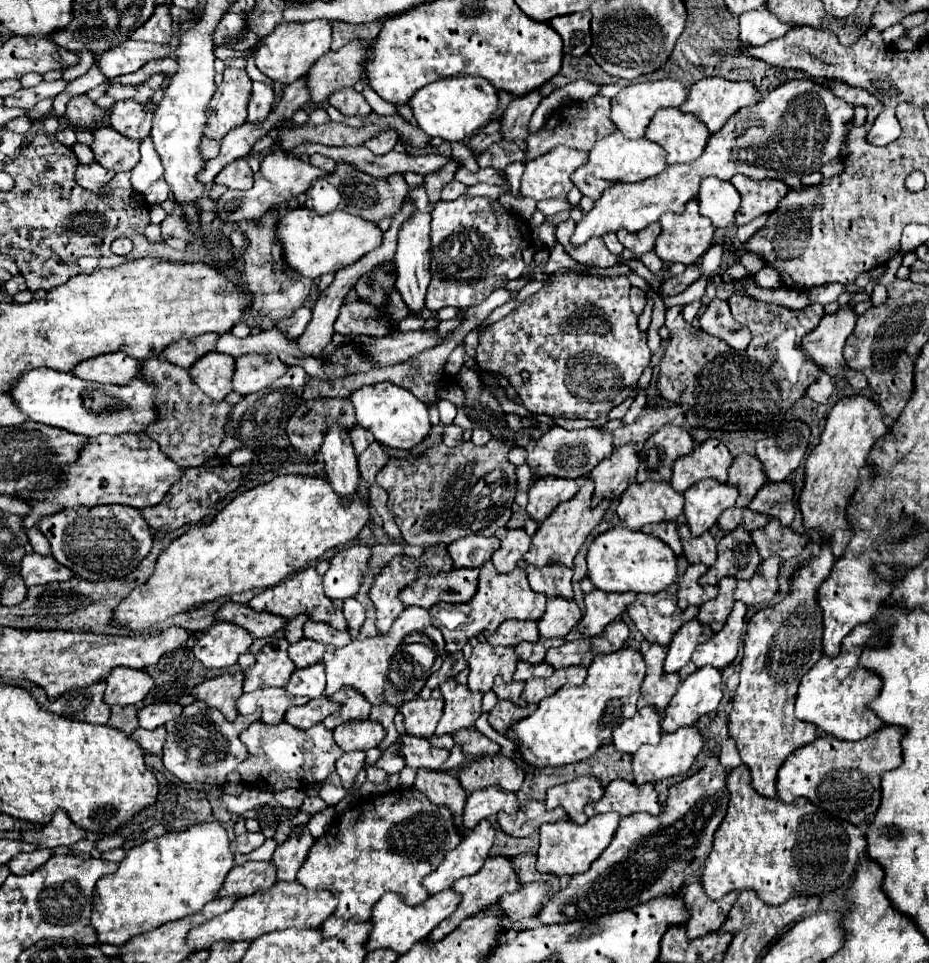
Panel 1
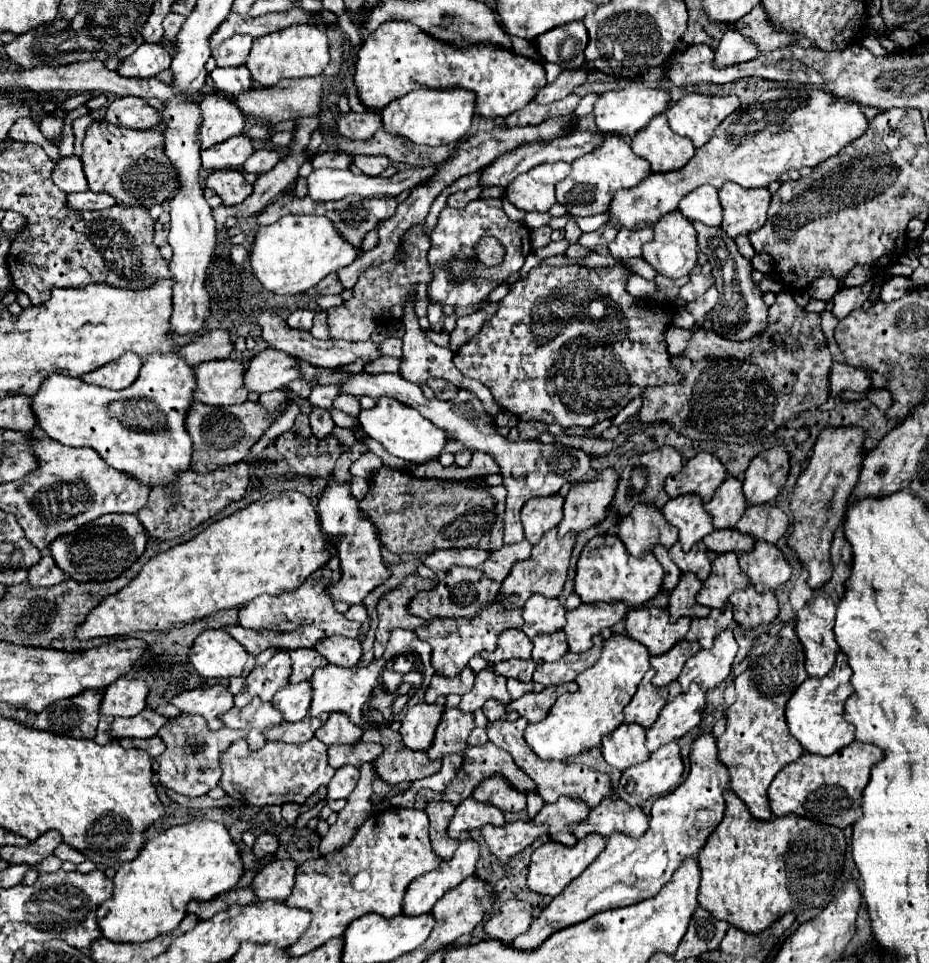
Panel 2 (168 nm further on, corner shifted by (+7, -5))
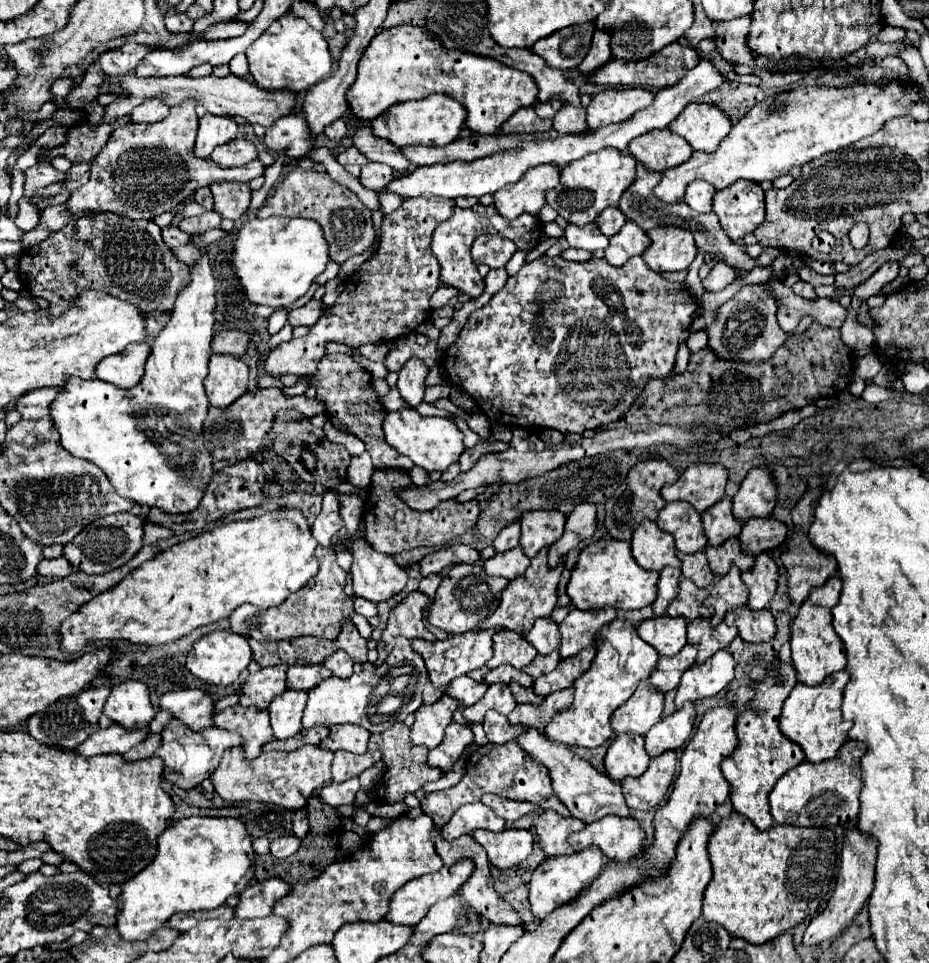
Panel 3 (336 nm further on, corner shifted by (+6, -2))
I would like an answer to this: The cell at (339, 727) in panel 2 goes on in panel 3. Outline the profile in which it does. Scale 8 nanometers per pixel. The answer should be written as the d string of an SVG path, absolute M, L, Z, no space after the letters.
M343 724L329 732L329 738L321 742L323 748L335 752L335 750L347 750L353 754L367 752L369 732L365 728L359 728L357 724Z

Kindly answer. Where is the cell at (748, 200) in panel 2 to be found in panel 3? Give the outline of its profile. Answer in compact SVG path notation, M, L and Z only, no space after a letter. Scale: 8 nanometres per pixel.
M737 180L731 186L715 192L713 212L731 240L741 240L761 226L765 218L765 192L759 184Z

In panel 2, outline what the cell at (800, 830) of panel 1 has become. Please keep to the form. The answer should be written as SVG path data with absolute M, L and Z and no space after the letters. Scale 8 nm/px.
M732 789L724 791L724 801L726 801L724 819L708 837L706 845L698 855L698 865L702 873L698 903L706 911L710 911L716 919L724 919L748 933L764 931L784 911L826 907L826 903L830 903L830 899L836 893L844 869L844 855L848 849L844 831L838 827L814 823L812 819L798 815L772 817L770 821L756 821L752 819L750 811L744 807L742 799L738 799Z

